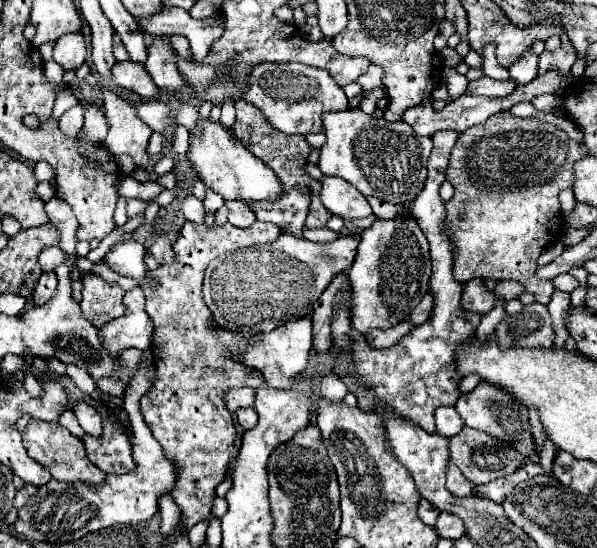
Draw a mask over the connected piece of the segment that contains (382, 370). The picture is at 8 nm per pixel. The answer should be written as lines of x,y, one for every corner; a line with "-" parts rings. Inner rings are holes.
441,130
433,134
433,152
427,160
427,180
423,192
413,200
411,212
415,214
417,224
421,226
423,234
431,244
431,264
433,274
429,280
429,292
435,296
435,308
429,320
421,326
415,326
409,334
405,334
395,346
387,350
375,350
367,344
365,336
351,330
355,336
355,348
351,348
352,362
338,357
333,368
334,372
347,384
349,392
353,392
359,400
359,408
367,412
375,412
375,406
381,402
391,408
403,420
411,420
413,424
421,426
425,432
435,434
435,420
433,412
439,406
455,406
457,398
461,396
457,384
461,376
455,372
455,350
457,346
473,336
479,326
481,316
473,312
463,312
459,308
463,286
453,278
453,244
445,234
445,206
439,196
439,186
445,182
445,170
449,166
449,152
453,150
455,140
459,134
-
354,379
363,384
354,384

